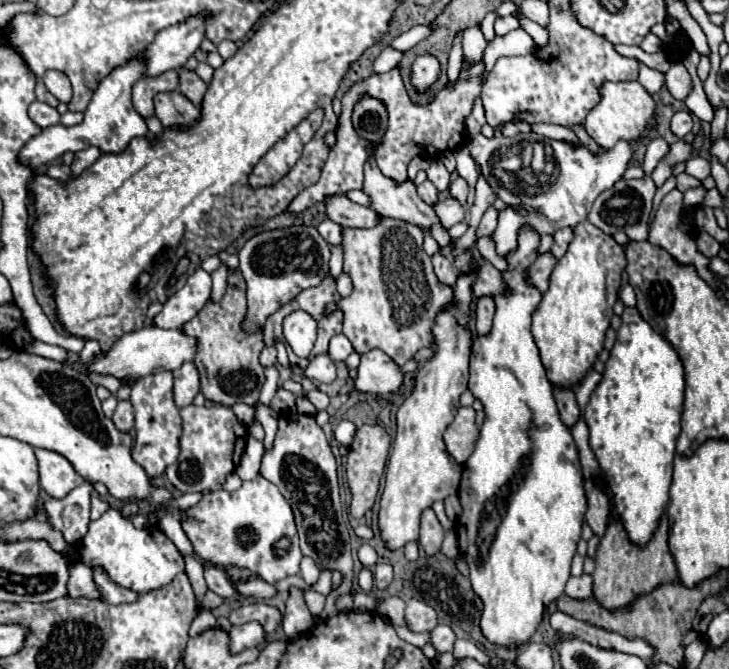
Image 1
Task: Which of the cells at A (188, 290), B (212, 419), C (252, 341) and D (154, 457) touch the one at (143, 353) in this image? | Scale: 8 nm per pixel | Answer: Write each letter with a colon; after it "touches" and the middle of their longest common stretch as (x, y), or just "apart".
A: touches (166, 329)
B: apart
C: touches (195, 338)
D: touches (154, 372)

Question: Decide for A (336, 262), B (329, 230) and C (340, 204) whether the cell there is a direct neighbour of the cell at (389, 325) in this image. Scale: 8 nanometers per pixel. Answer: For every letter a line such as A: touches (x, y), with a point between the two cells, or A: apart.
A: touches (343, 259)
B: touches (342, 238)
C: touches (364, 228)

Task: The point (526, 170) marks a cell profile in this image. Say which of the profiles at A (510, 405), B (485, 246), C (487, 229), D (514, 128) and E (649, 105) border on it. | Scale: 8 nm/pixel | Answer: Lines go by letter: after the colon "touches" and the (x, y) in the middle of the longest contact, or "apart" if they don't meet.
A: touches (517, 235)
B: touches (496, 248)
C: touches (497, 223)
D: touches (515, 135)
E: touches (617, 143)

